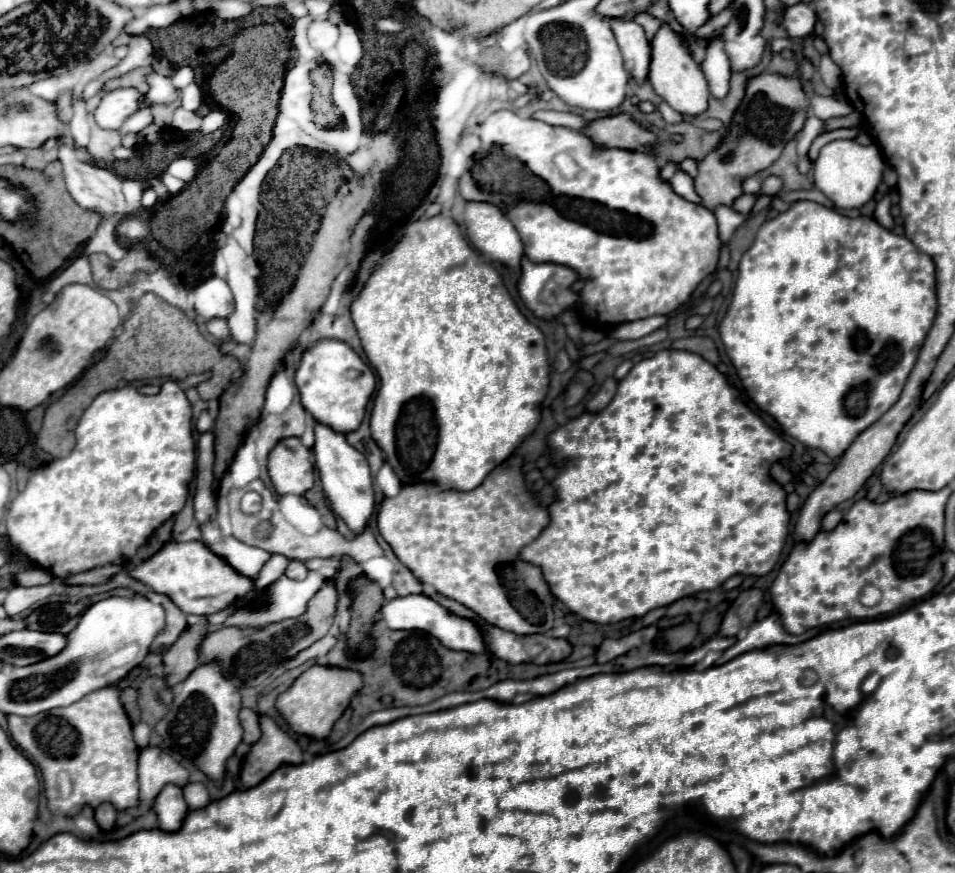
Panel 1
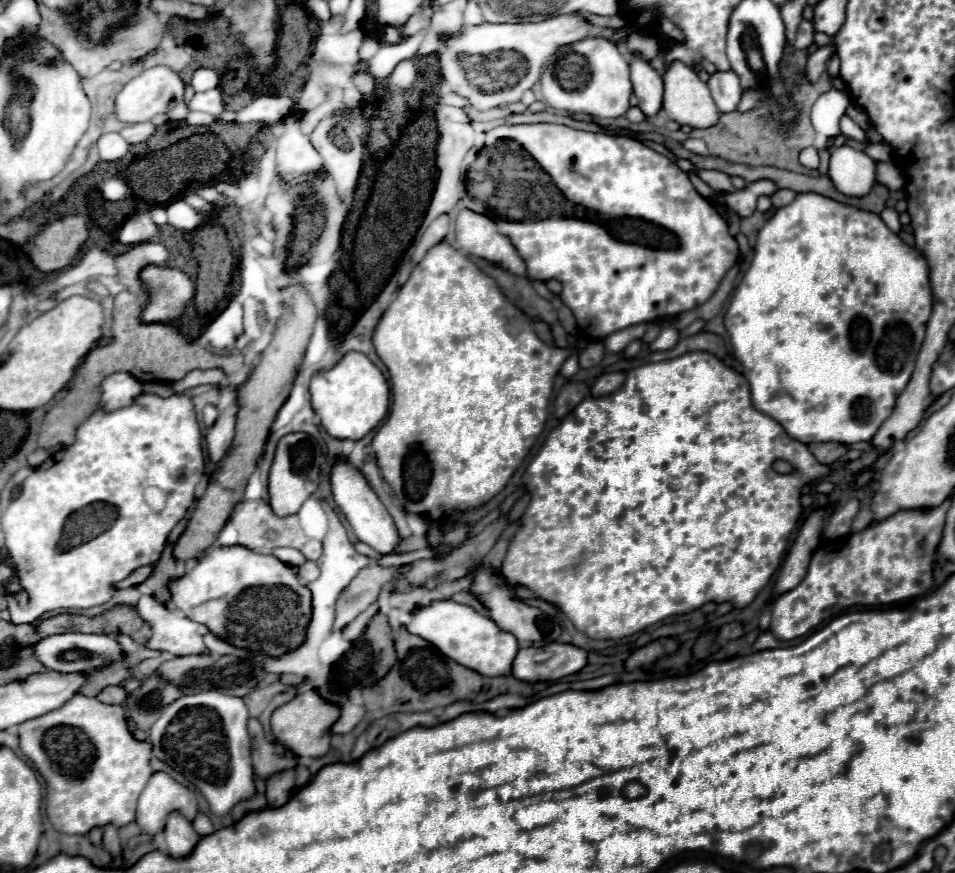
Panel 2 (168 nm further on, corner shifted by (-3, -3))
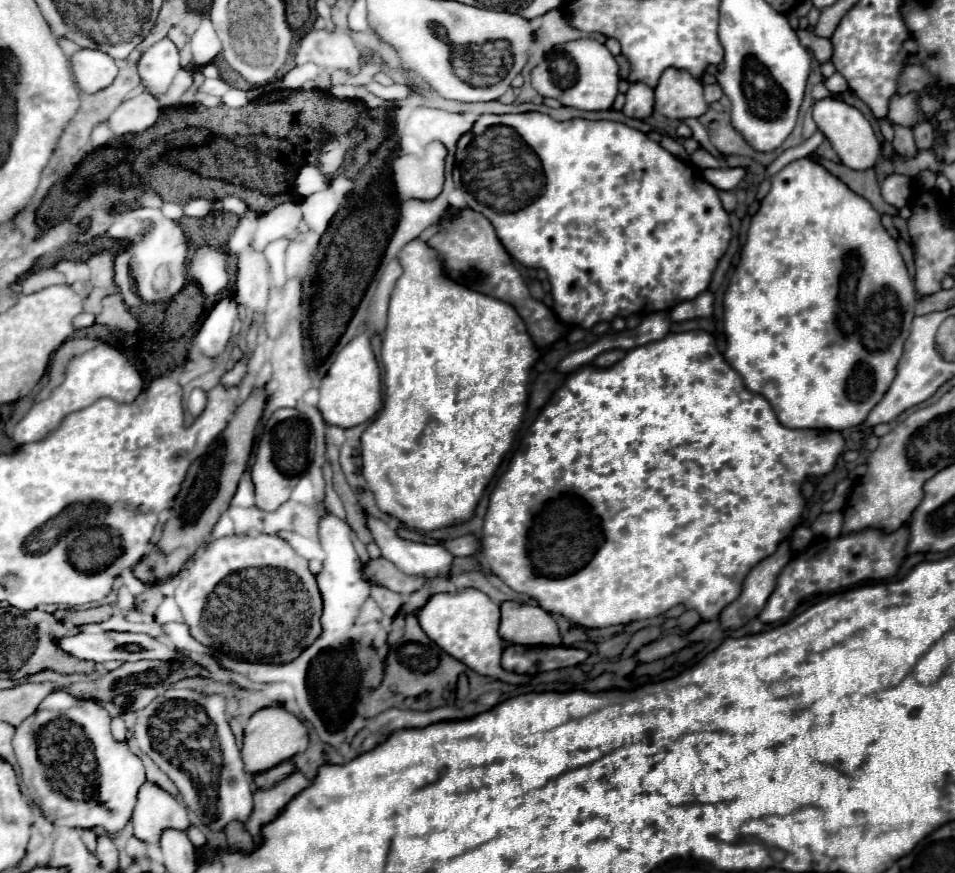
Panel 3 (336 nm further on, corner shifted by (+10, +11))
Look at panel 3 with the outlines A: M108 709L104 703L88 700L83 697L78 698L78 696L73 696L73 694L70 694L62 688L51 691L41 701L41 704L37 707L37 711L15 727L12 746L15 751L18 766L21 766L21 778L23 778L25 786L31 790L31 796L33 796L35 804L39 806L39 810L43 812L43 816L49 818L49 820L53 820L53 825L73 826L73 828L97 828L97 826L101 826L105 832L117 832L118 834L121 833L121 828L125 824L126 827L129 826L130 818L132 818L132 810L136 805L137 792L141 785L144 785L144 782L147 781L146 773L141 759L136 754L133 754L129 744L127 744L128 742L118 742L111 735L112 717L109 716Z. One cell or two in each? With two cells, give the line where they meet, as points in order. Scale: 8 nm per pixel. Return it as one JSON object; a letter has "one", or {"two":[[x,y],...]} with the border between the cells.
{"A":"one"}

